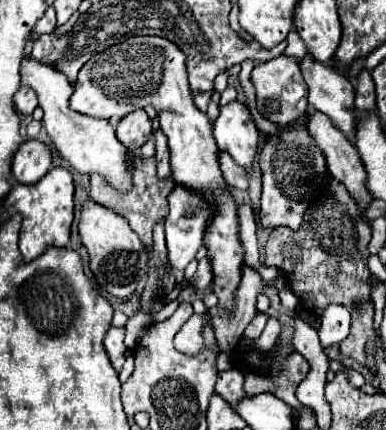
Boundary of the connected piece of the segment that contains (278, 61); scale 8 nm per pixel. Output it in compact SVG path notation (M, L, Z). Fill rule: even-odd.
M281 54L277 58L273 58L273 60L267 60L263 64L257 64L253 68L253 72L251 72L251 82L255 86L257 110L269 122L273 122L273 124L287 124L287 122L291 122L291 120L295 120L295 118L299 118L299 116L305 114L305 110L307 110L307 98L305 96L301 96L297 102L295 100L291 102L291 100L287 100L283 96L283 92L287 92L291 86L297 86L297 88L303 86L303 90L305 90L305 82L303 82L303 76L301 76L297 58L287 56L287 54Z

